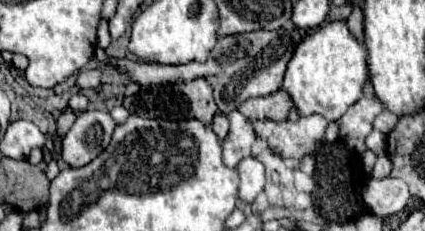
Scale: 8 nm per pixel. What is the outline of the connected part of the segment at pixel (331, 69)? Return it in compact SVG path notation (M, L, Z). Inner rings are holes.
M335 20L305 36L287 64L283 88L295 102L301 116L321 114L327 120L339 120L351 104L363 96L363 86L369 82L367 48L347 28L345 20Z

